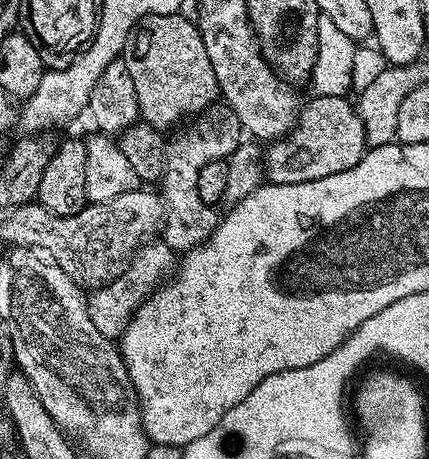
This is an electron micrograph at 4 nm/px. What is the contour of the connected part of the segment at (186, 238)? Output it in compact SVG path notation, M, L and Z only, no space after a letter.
M216 104L204 110L197 120L187 125L170 135L172 138L167 142L167 163L161 179L161 197L165 207L161 238L176 252L186 252L201 245L219 226L220 215L216 207L207 206L197 193L197 175L201 173L201 168L205 168L205 164L230 159L245 134L237 116L225 104Z

